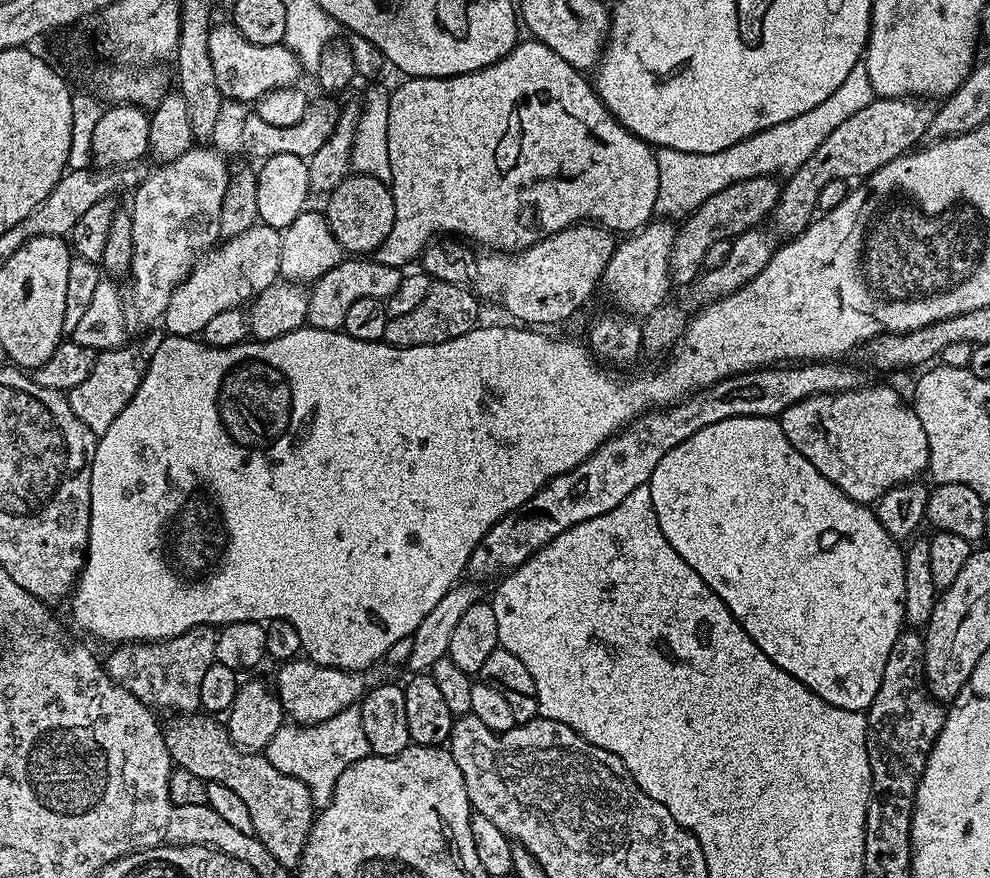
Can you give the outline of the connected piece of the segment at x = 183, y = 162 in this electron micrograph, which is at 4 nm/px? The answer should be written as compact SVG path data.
M193 146L189 152L182 154L182 158L171 160L168 164L160 164L157 167L157 172L149 171L145 175L144 181L139 184L131 193L130 211L132 213L132 229L134 230L134 252L132 254L132 266L130 269L130 277L132 276L132 289L129 290L128 296L136 303L136 308L140 311L140 316L144 320L159 321L163 317L167 309L167 303L171 300L171 295L181 283L183 283L191 270L195 267L197 260L202 257L209 249L217 246L221 239L220 234L220 219L222 218L222 198L226 195L226 186L230 175L230 164L224 161L224 156L220 152L215 152L214 149L208 148L212 146Z

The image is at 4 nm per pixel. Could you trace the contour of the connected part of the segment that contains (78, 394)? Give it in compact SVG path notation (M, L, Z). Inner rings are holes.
M121 346L101 351L92 364L90 374L86 374L86 379L78 382L78 386L74 386L66 394L70 410L74 410L79 420L94 433L110 430L110 422L114 422L114 418L122 414L122 410L138 390L144 376L146 356L132 347Z

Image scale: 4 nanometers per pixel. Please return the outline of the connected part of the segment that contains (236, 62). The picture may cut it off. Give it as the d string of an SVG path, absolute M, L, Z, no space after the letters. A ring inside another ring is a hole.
M231 22L213 23L210 34L210 62L214 62L214 79L218 81L218 90L225 101L261 100L279 88L290 88L301 83L300 68L302 61L283 43L274 46L258 46L237 30Z

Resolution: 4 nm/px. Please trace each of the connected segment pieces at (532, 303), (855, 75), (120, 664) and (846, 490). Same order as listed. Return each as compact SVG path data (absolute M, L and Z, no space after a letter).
M581 222L571 228L564 228L562 231L533 244L531 248L524 248L515 254L491 250L481 254L475 247L465 243L463 239L436 238L424 248L422 268L432 277L433 281L445 280L451 284L457 284L468 289L473 296L481 301L493 300L494 303L501 304L516 319L513 321L519 322L521 325L548 326L544 324L560 324L563 320L570 319L591 298L596 284L598 288L601 283L617 243L617 237L609 229L601 228L591 222Z
M858 66L850 70L850 74L830 94L806 110L806 114L798 114L798 118L790 118L790 122L778 122L778 126L770 126L770 130L762 130L734 146L726 146L726 150L718 150L718 154L690 154L682 150L669 148L656 148L656 161L658 162L658 202L655 215L660 218L676 218L672 216L687 217L696 211L710 194L718 194L718 190L726 190L736 182L759 176L774 176L787 178L846 122L858 110L870 106L870 102L877 99L874 86L870 84L870 74L864 73L863 67Z
M205 626L169 640L121 644L102 666L110 679L130 689L139 700L151 702L157 709L169 708L172 714L196 714L201 711L202 678L215 659L216 632Z
M875 384L849 392L811 396L790 406L778 418L786 438L790 438L790 442L812 463L818 474L830 478L830 482L834 482L834 486L838 486L838 490L854 502L869 506L875 505L882 494L894 486L915 481L923 477L920 476L923 472L925 475L929 471L926 430L922 430L918 414L909 405L908 408L904 405L903 398L894 389Z

